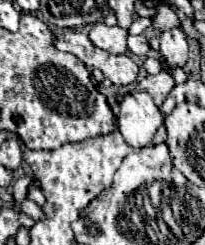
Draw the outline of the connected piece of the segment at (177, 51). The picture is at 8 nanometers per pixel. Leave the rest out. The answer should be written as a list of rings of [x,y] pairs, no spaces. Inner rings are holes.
[[[167,29],[167,31],[161,31],[159,39],[161,39],[161,55],[163,55],[163,59],[169,65],[183,67],[187,63],[187,53],[189,53],[185,33],[181,29]]]

